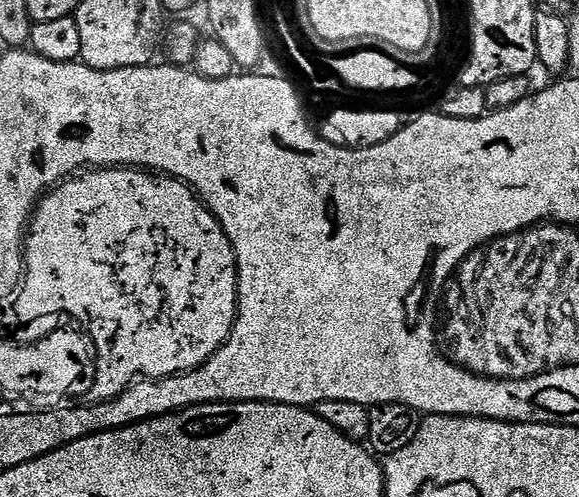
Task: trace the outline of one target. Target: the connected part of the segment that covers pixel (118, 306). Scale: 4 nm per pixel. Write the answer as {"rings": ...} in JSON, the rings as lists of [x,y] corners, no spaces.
{"rings":[[[97,174],[79,182],[73,182],[73,186],[65,186],[65,190],[53,194],[53,198],[49,198],[49,202],[45,202],[45,206],[41,206],[41,214],[37,214],[37,222],[33,222],[32,235],[33,238],[26,238],[23,247],[23,252],[29,256],[29,282],[25,282],[25,294],[21,294],[21,306],[17,306],[17,309],[21,313],[21,318],[33,318],[33,314],[49,314],[49,310],[71,312],[74,314],[75,320],[82,322],[94,336],[99,338],[95,348],[97,349],[97,359],[100,361],[100,378],[98,378],[96,389],[93,389],[92,398],[114,398],[117,395],[117,390],[121,390],[121,386],[125,386],[125,382],[129,382],[129,378],[133,378],[133,374],[173,374],[173,370],[185,370],[185,366],[197,366],[197,362],[201,362],[201,358],[205,358],[205,354],[213,355],[225,343],[227,336],[231,336],[231,328],[237,319],[237,261],[235,260],[235,252],[231,248],[231,240],[227,240],[227,232],[223,232],[221,221],[201,203],[201,199],[194,194],[193,187],[188,186],[186,182],[181,182],[177,178],[144,178],[140,174]]]}

